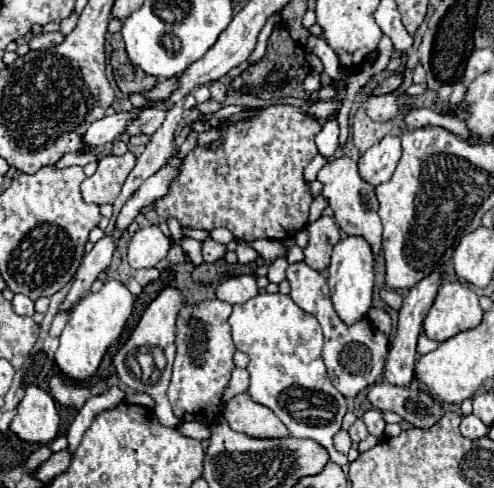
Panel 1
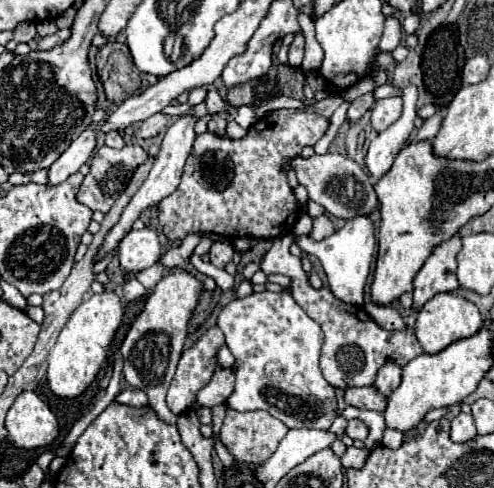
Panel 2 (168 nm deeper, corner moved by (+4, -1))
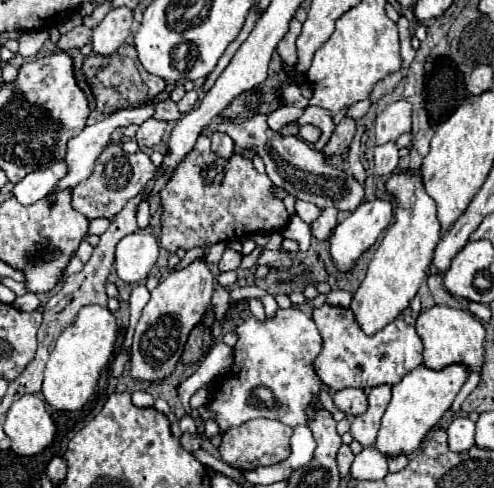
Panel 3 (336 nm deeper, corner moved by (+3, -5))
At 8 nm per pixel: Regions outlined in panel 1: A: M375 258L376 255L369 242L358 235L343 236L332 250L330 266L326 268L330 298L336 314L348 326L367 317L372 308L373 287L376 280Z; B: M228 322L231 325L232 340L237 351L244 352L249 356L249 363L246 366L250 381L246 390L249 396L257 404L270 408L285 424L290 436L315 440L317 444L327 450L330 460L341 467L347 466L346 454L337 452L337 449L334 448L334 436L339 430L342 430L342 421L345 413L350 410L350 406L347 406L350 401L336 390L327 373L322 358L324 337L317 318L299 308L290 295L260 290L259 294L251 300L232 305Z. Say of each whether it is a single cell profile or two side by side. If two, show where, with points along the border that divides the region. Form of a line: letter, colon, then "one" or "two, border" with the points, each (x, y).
A: one
B: one

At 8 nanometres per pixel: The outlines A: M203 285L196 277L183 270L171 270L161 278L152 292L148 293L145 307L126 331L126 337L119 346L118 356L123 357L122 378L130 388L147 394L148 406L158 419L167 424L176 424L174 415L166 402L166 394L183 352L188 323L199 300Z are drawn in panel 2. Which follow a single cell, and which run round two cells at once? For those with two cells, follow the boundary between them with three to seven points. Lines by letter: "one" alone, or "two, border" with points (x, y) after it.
A: one

